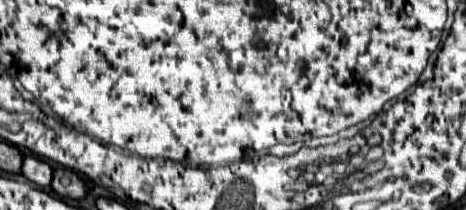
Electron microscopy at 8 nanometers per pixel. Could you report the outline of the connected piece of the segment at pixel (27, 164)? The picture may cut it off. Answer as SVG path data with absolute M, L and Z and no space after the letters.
M25 157L23 161L23 175L25 179L33 181L39 187L49 187L53 181L53 169L49 163L45 163L43 159L37 157Z

